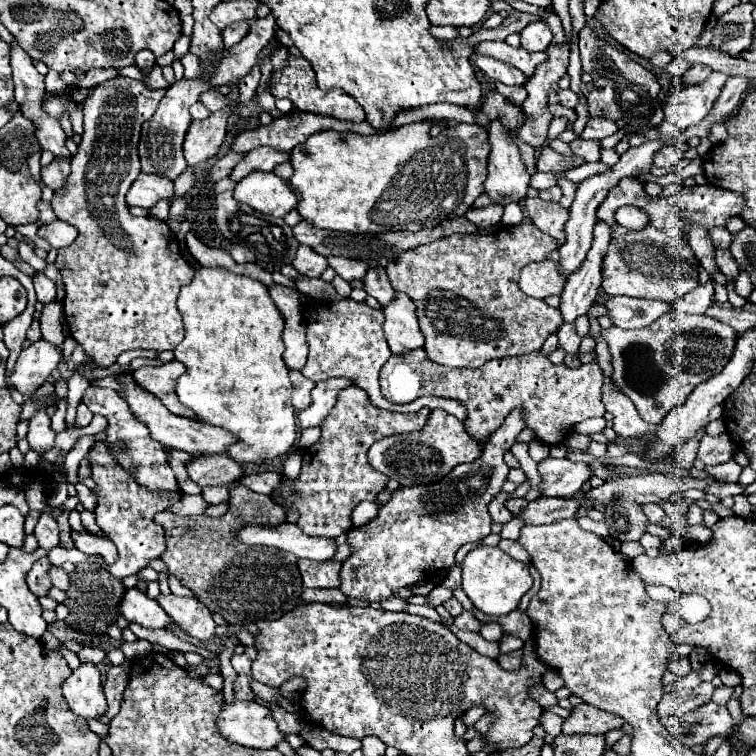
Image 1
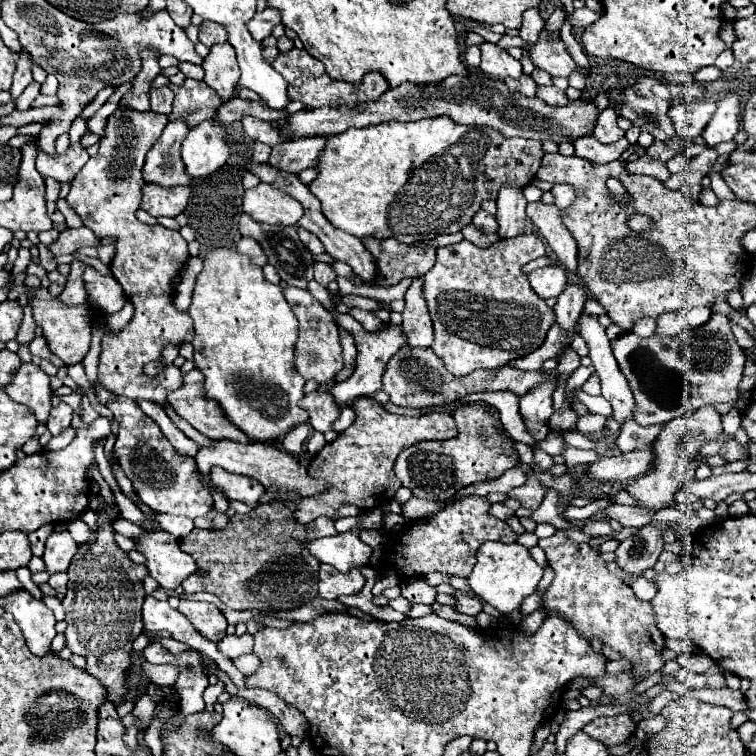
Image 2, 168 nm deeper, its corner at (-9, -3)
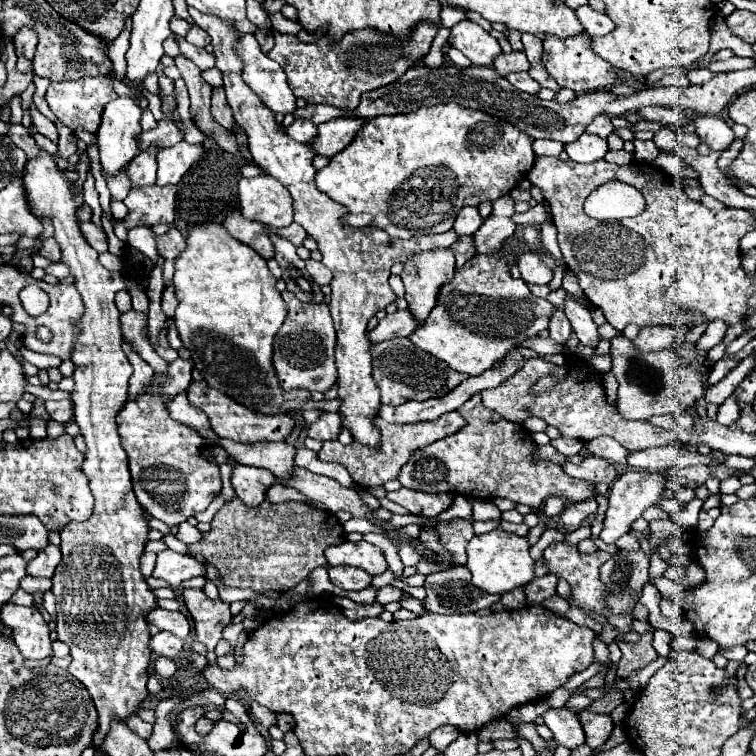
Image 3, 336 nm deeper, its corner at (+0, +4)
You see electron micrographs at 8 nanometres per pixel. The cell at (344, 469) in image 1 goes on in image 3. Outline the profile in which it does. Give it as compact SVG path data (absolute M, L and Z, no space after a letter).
M446 413L444 417L436 419L436 421L424 421L424 423L416 423L416 425L396 425L396 423L386 423L382 417L376 417L376 427L382 433L382 441L380 441L380 453L374 449L368 449L366 445L360 443L352 443L352 445L342 445L338 441L324 441L322 451L318 453L318 459L324 463L340 463L346 467L346 471L350 473L350 477L354 479L356 485L360 487L374 487L374 485L384 485L390 479L396 479L400 469L408 463L408 457L416 451L422 449L438 439L444 439L452 433L456 433L458 429L462 429L466 425L464 417L460 413Z

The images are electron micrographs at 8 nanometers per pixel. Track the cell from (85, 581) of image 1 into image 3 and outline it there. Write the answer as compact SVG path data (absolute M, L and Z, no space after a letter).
M77 151L80 161L76 164L77 172L80 173L78 181L70 181L64 177L64 173L56 167L56 161L40 153L34 159L28 159L22 183L28 199L30 211L38 219L50 219L54 225L54 239L58 241L62 249L62 263L70 269L70 275L76 279L76 289L82 297L84 303L84 313L78 321L78 337L72 343L72 363L74 363L74 391L72 391L72 401L74 401L74 421L80 427L80 433L86 441L86 453L84 453L84 463L82 471L88 477L90 491L96 499L94 513L88 521L78 523L72 521L66 525L62 531L62 561L56 567L56 573L52 577L52 593L56 597L56 611L58 611L58 621L56 621L56 633L62 643L70 647L72 655L72 665L70 673L88 689L96 711L98 711L98 731L94 733L94 745L100 747L106 733L110 731L110 721L126 721L130 715L136 715L140 709L142 701L148 697L148 665L152 657L150 649L150 633L148 633L148 621L146 615L158 607L158 597L146 583L142 571L140 571L140 557L144 555L144 545L148 543L148 515L144 509L140 509L140 503L136 501L132 493L132 477L128 469L128 455L124 453L118 437L118 425L116 425L116 415L128 401L128 379L132 375L132 365L126 357L126 353L120 347L122 333L120 333L120 311L114 305L114 295L116 291L124 289L126 283L120 273L108 271L100 261L96 249L92 249L86 241L84 235L80 233L80 219L76 211L84 205L83 184L87 177L89 159L85 152Z

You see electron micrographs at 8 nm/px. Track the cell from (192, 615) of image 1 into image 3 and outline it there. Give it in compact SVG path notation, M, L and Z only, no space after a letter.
M184 589L182 597L194 619L196 639L202 641L208 651L214 651L216 643L222 639L224 627L232 621L230 605L208 599L202 589Z

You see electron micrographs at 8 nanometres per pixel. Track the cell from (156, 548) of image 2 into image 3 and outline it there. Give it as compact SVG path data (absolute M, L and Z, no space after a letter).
M166 549L166 551L158 553L156 569L154 569L152 575L166 579L172 587L178 587L186 579L204 577L206 567L204 567L204 563L196 561L190 555L180 555L180 553L174 553L174 551Z

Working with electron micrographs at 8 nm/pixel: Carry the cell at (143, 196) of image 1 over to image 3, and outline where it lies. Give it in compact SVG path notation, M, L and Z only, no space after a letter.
M148 185L130 189L124 205L128 207L128 215L124 217L126 229L134 227L154 227L158 223L174 221L174 201L176 201L176 185Z

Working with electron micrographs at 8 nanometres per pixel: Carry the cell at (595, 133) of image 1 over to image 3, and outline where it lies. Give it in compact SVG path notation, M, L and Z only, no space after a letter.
M598 115L598 117L594 117L594 121L586 127L586 131L588 131L588 133L594 133L594 135L598 135L598 137L602 137L602 139L606 139L606 137L614 131L614 127L612 127L612 121L610 121L608 115Z

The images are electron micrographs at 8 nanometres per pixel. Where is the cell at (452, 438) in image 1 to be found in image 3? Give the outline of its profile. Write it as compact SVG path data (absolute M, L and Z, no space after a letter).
M472 395L458 411L468 425L450 437L418 449L398 475L404 487L422 493L452 493L466 497L474 497L476 493L476 499L504 497L536 509L542 507L548 497L560 497L568 503L594 497L594 483L574 479L566 475L560 465L538 459L532 435L522 425L504 421L504 417L486 409L480 395Z

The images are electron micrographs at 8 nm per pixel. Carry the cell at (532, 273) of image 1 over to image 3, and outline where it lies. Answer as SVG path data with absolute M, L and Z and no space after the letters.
M526 251L518 257L516 261L520 273L522 273L522 279L526 283L536 283L536 285L548 285L552 281L552 269L540 259L540 255L532 253L532 251Z

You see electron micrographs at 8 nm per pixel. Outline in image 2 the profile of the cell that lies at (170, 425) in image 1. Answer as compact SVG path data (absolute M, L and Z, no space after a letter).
M213 440L211 446L201 446L201 450L197 452L195 456L197 460L197 468L205 474L205 480L207 480L207 474L211 470L211 466L221 466L225 468L227 472L233 472L233 474L245 474L245 476L255 476L255 478L261 478L261 484L271 488L271 490L279 490L279 488L285 488L285 490L293 490L301 496L311 496L311 494L317 494L321 490L327 488L325 482L317 482L317 480L311 480L307 476L307 470L299 466L299 462L271 446L271 444L261 444L261 442L249 442L249 444L241 444L241 442L235 442L235 440Z

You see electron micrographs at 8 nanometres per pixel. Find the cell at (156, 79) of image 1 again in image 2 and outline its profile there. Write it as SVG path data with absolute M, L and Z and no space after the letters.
M169 86L157 88L151 92L151 110L153 112L171 112L171 104L173 104L173 90Z

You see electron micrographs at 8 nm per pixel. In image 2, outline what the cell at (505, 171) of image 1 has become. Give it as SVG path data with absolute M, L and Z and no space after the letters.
M501 186L497 194L497 222L501 238L515 238L533 232L533 222L525 214L527 200L521 186Z

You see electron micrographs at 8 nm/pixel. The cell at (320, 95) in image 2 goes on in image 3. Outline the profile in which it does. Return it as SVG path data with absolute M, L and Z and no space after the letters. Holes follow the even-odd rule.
M424 21L424 25L416 25L412 41L392 41L392 37L384 37L384 33L376 33L372 27L368 27L346 33L344 41L324 41L322 37L314 43L302 43L296 35L274 31L272 35L276 43L268 57L280 63L296 97L304 97L308 103L324 103L344 111L354 111L362 93L374 91L400 79L410 67L416 65L416 61L422 61L428 55L438 29L440 25L428 25L428 21ZM358 61L376 61L378 73L360 69Z

